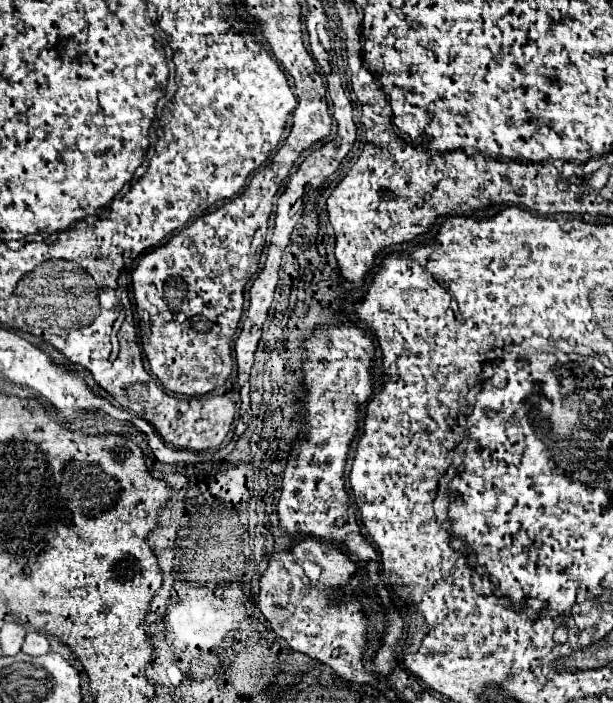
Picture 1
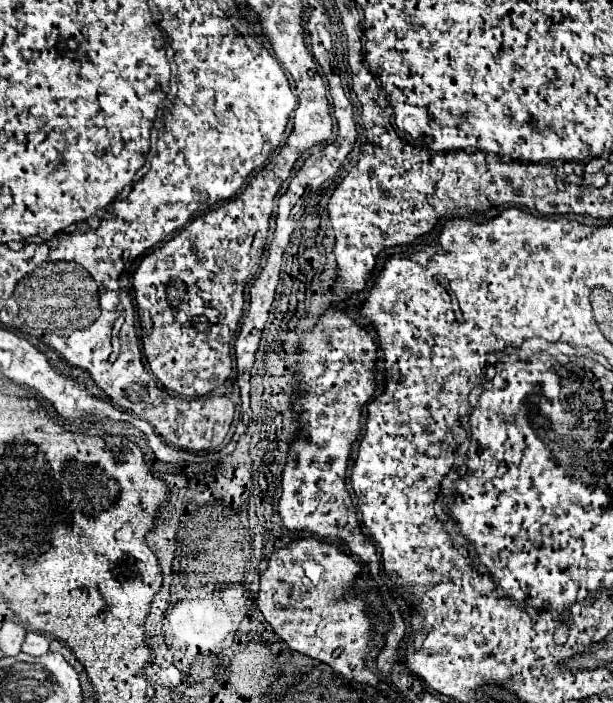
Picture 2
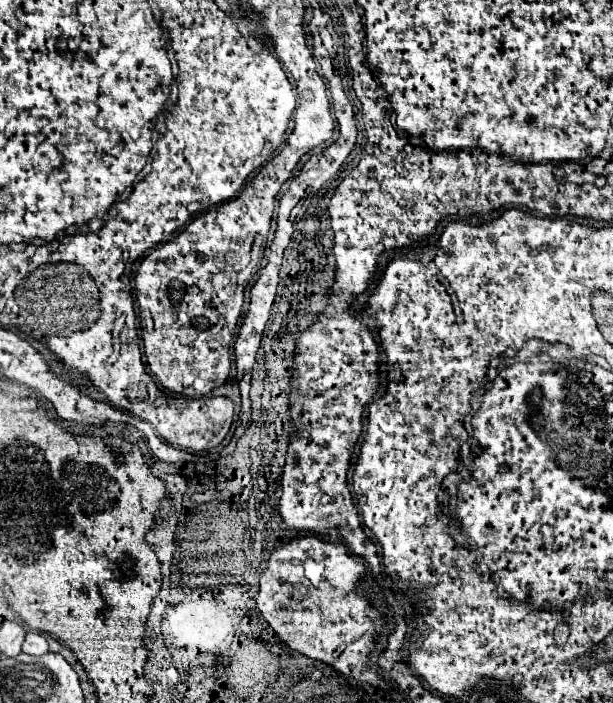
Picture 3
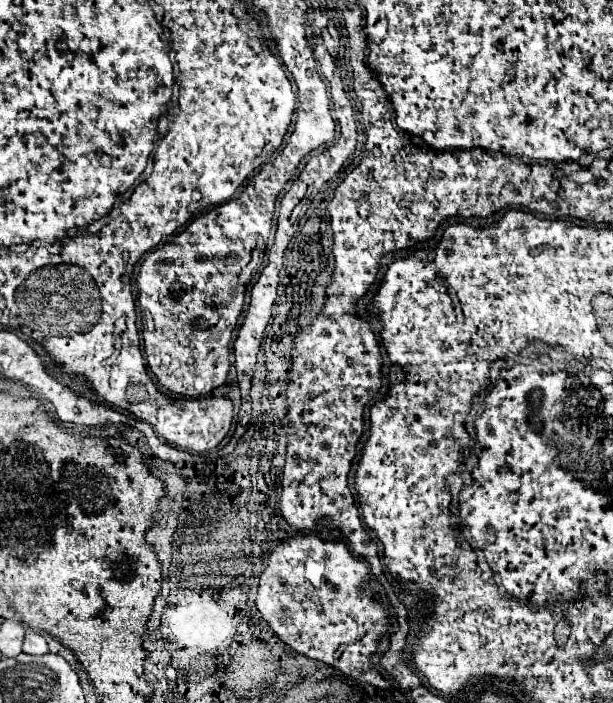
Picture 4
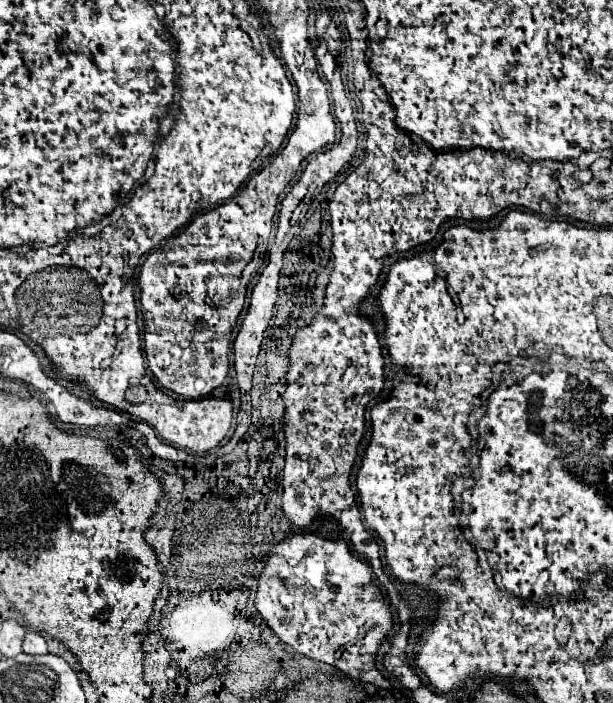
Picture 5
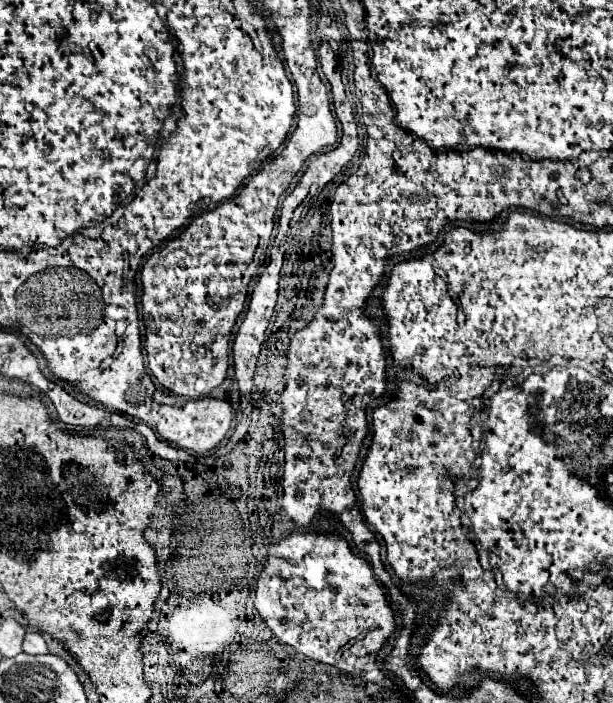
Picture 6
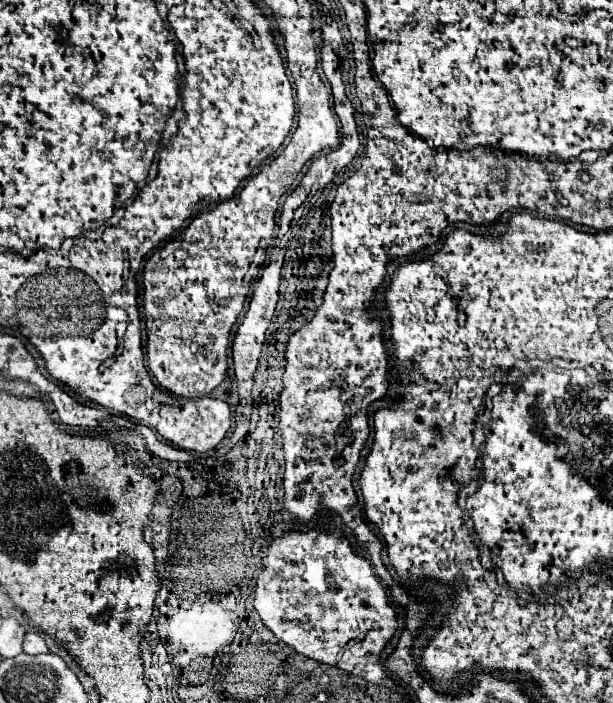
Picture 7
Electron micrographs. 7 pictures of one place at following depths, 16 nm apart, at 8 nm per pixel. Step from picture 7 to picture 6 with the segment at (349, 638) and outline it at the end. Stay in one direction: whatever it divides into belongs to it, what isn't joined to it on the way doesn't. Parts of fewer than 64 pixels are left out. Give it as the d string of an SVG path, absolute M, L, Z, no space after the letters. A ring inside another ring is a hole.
M294 532L276 542L270 548L264 570L258 576L254 606L266 626L296 652L312 660L332 664L354 678L372 682L382 678L382 672L376 666L376 654L384 640L394 632L394 616L380 584L374 578L370 562L354 554L344 538L336 538L334 534L324 536L318 532Z

